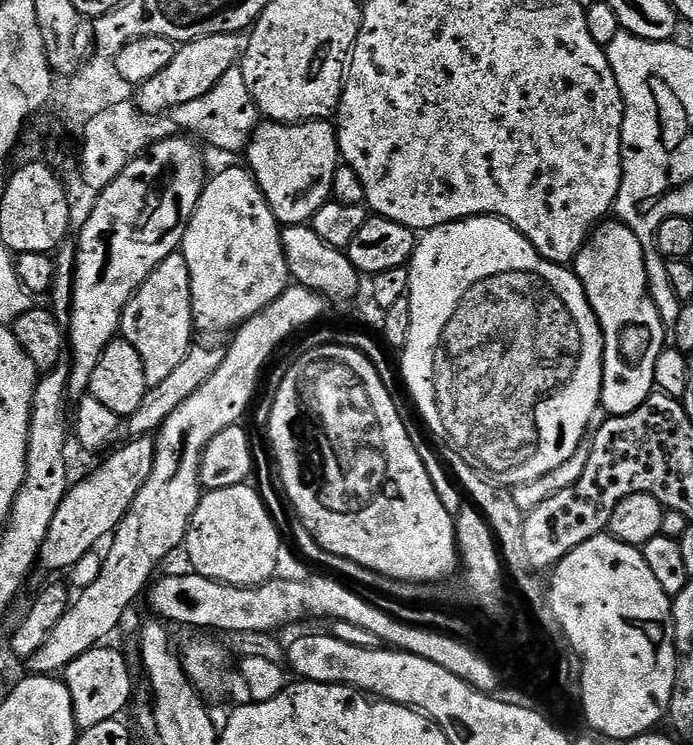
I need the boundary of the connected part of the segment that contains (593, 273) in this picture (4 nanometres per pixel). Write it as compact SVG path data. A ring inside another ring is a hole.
M608 220L601 223L598 227L593 229L593 232L589 235L588 240L582 245L579 252L576 254L574 261L574 271L577 280L580 282L583 296L588 300L588 304L592 308L592 312L596 315L596 320L600 323L600 334L602 337L602 359L604 362L604 377L602 378L602 390L600 391L600 408L603 411L608 411L609 417L613 416L625 416L630 414L634 410L638 410L648 401L648 397L653 395L654 392L654 362L658 355L658 347L656 343L660 339L665 339L666 336L666 325L663 320L660 319L660 312L656 308L656 304L652 301L650 295L650 264L644 261L644 244L643 241L639 240L629 227L617 220Z

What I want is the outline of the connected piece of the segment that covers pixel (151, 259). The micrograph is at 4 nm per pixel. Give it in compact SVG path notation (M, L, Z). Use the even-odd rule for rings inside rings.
M169 138L153 144L147 152L140 153L95 197L96 205L80 232L80 241L75 241L75 263L72 274L72 307L67 313L66 344L72 347L72 370L68 377L69 389L76 394L88 391L90 374L102 358L102 350L111 340L117 339L120 330L120 319L124 307L140 288L140 283L163 262L171 252L177 251L184 241L184 231L188 219L196 208L200 197L202 179L196 169L196 148L191 139L176 140Z

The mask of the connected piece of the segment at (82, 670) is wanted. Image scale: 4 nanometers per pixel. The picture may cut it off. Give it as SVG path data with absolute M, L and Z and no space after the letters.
M108 647L91 648L86 654L74 658L74 662L70 662L62 673L64 685L68 687L72 699L72 714L77 729L117 719L132 696L132 676L128 673L128 664L122 653Z

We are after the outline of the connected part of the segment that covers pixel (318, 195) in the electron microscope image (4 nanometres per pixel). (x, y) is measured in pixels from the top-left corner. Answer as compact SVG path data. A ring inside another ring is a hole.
M310 120L303 124L260 122L246 144L247 167L270 210L281 225L307 225L323 204L329 203L332 179L340 160L336 129L331 123Z

